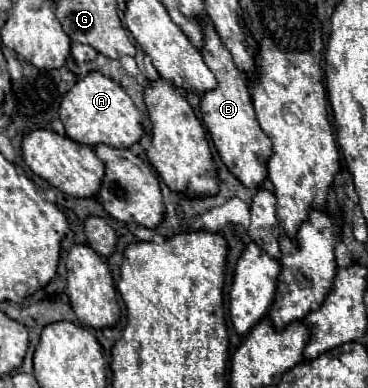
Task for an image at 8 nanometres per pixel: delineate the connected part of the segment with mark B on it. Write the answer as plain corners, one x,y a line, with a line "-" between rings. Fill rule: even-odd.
203,24
205,30
205,46
201,50
205,64
217,78
217,88
207,92
201,98
201,112
203,112
203,122
213,138
213,144
229,168
229,172
247,188
259,188
267,180
267,162
273,154
271,140
261,132
261,126
257,124
249,86
245,76
235,68
229,50
223,46
219,40
213,24

